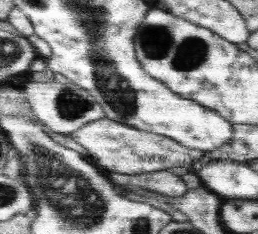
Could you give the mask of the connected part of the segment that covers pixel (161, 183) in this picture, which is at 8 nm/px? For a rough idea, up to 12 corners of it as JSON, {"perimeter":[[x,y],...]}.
{"perimeter":[[170,172],[112,174],[114,184],[132,184],[166,196],[182,196],[186,186]]}

